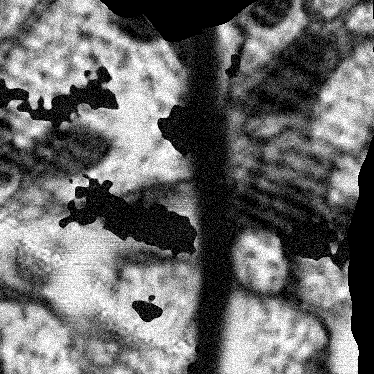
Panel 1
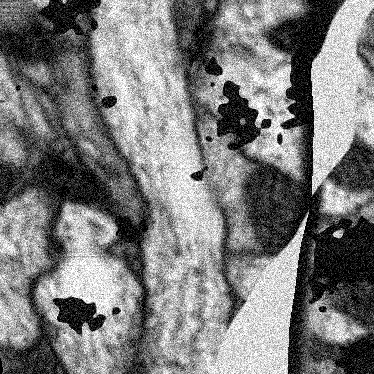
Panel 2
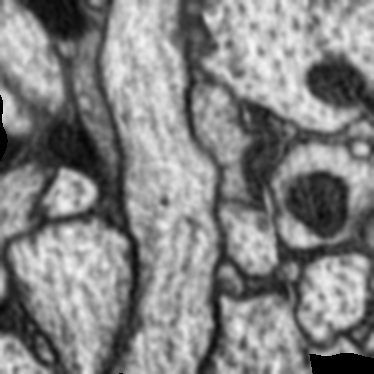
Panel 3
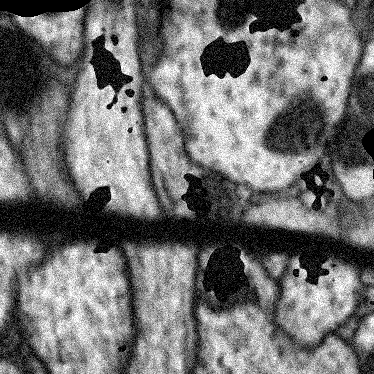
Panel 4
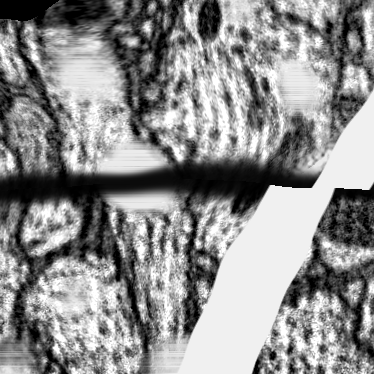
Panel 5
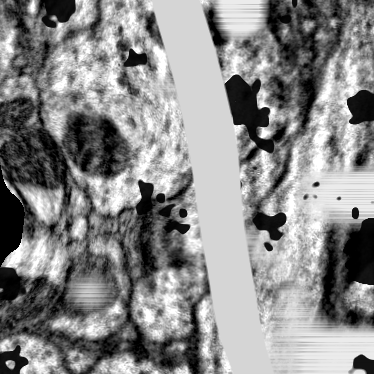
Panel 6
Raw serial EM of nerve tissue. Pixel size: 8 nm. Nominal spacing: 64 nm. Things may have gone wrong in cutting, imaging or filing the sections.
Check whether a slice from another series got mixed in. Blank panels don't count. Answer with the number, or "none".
none

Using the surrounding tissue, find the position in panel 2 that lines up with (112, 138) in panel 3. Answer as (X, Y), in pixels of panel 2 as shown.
(132, 187)

